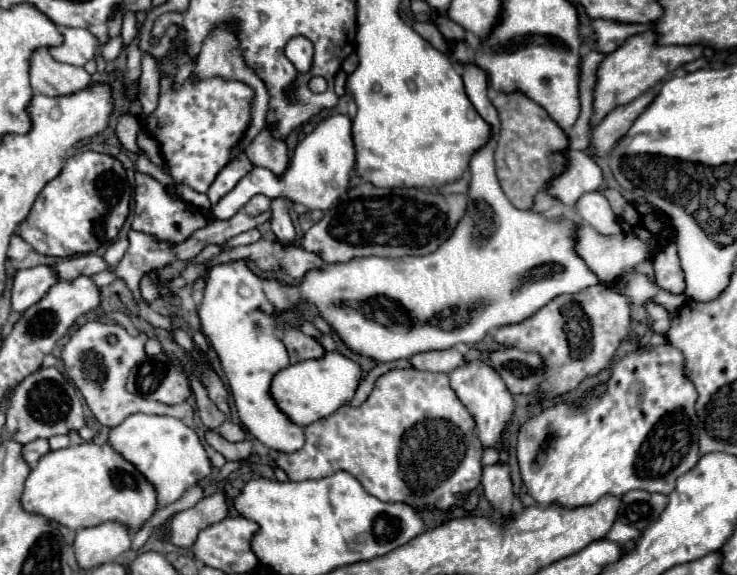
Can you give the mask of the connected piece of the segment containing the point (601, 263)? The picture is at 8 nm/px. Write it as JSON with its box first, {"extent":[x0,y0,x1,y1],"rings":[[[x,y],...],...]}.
{"extent":[576,224,652,282],"rings":[[[578,224],[578,234],[576,234],[576,252],[586,260],[586,264],[590,266],[590,270],[602,280],[602,282],[612,282],[616,276],[624,274],[626,270],[632,270],[636,264],[644,262],[650,258],[652,250],[648,248],[648,244],[644,240],[640,240],[638,236],[632,234],[614,234],[614,236],[604,236],[600,232],[596,232],[594,228],[586,226],[586,224]]]}

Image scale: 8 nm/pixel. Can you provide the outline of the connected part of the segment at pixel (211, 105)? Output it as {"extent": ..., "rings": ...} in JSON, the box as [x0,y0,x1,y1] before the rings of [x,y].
{"extent":[140,74,254,192],"rings":[[[162,74],[158,106],[146,120],[140,120],[144,130],[162,146],[162,156],[166,164],[170,164],[170,174],[198,192],[208,192],[218,172],[238,152],[236,146],[244,138],[250,122],[252,100],[254,90],[238,80],[220,76],[194,80],[190,76],[180,88],[174,88],[174,76]]]}

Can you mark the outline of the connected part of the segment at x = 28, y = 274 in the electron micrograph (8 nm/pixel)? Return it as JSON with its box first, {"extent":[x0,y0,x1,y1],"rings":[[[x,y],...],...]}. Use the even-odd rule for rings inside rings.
{"extent":[12,264,58,312],"rings":[[[42,264],[28,270],[18,270],[12,286],[12,308],[16,312],[24,312],[38,300],[46,296],[46,292],[58,284],[56,280],[56,268]]]}

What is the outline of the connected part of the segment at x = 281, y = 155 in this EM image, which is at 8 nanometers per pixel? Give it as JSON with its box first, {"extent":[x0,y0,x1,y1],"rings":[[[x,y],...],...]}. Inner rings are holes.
{"extent":[246,126,288,174],"rings":[[[264,126],[256,134],[256,138],[248,144],[246,156],[250,158],[250,162],[256,162],[258,166],[264,166],[276,174],[282,174],[288,166],[288,144],[286,140],[276,138],[270,126]]]}

